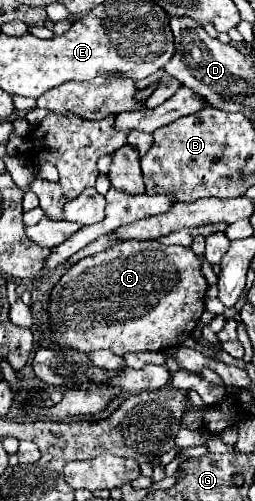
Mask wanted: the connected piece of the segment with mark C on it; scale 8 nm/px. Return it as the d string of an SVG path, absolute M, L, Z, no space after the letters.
M123 241L103 253L81 259L61 277L51 291L51 329L59 345L83 353L95 349L109 349L115 355L125 355L129 351L163 351L179 347L187 337L191 337L205 311L205 291L207 281L193 249L163 245L159 241Z

